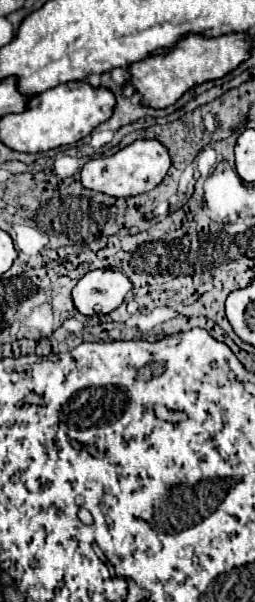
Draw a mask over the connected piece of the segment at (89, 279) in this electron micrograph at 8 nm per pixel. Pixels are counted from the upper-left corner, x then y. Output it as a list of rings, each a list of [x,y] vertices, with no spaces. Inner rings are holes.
[[[96,268],[78,280],[72,298],[80,314],[108,314],[122,304],[130,290],[130,278],[118,268]]]

